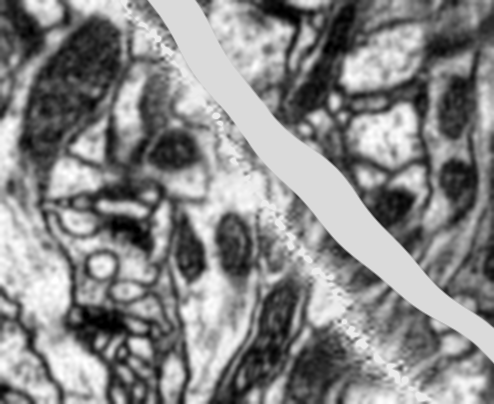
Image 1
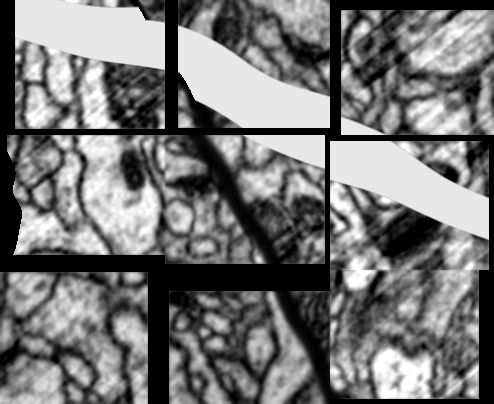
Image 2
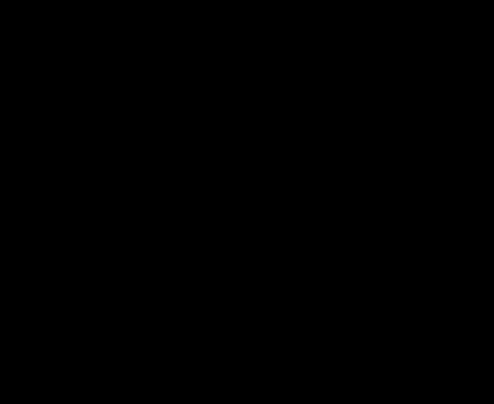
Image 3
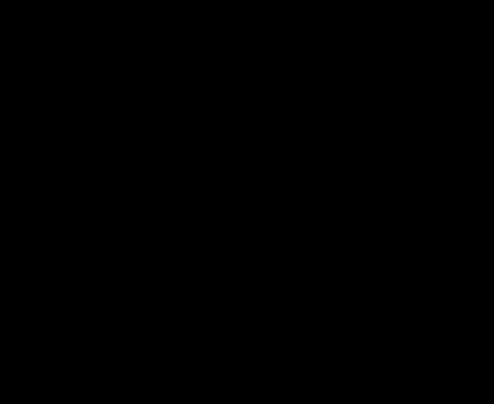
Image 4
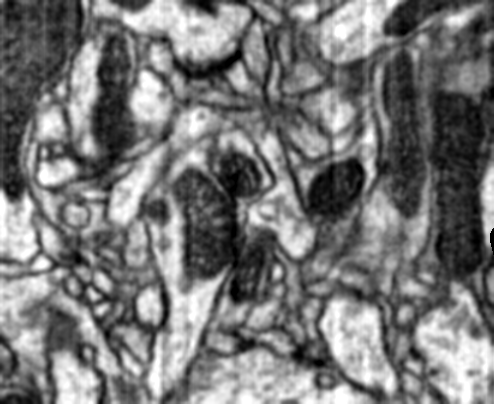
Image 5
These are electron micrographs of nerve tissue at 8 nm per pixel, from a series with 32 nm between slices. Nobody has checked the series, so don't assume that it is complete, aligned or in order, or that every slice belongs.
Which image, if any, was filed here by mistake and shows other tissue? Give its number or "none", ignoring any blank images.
none

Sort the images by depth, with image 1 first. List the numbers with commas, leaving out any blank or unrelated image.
1, 2, 5

